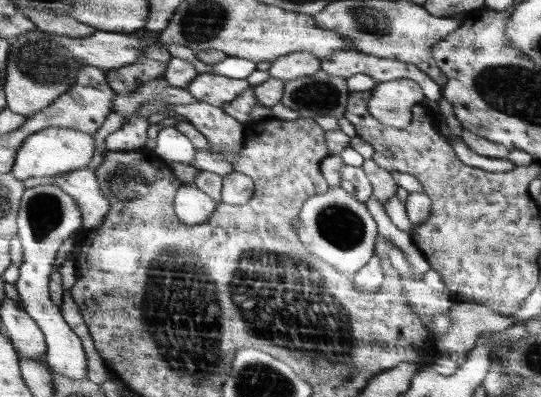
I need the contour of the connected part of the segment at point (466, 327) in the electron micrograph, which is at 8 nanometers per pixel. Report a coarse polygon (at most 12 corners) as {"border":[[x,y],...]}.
{"border":[[470,301],[448,310],[452,326],[434,336],[435,352],[458,365],[483,332],[516,324]]}

